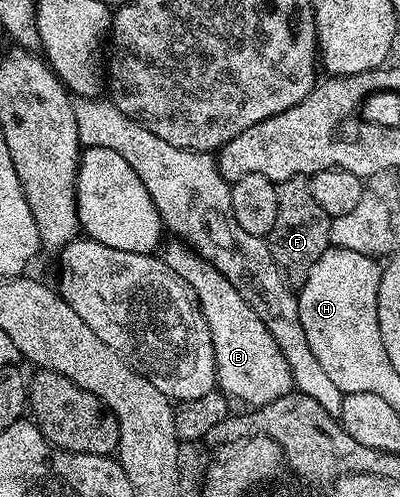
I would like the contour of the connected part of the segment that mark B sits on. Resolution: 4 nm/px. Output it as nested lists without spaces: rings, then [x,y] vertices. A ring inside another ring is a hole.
[[[167,240],[160,256],[166,266],[176,275],[180,275],[185,285],[190,286],[199,307],[202,308],[208,331],[212,331],[217,388],[227,398],[235,402],[243,401],[246,407],[267,405],[272,403],[272,399],[288,395],[294,389],[292,367],[288,367],[288,359],[284,359],[284,351],[278,346],[272,331],[264,327],[258,312],[240,296],[236,287],[232,287],[232,283],[228,283],[228,279],[224,279],[224,275],[220,275],[220,271],[216,271],[212,263],[195,253],[185,241]]]

